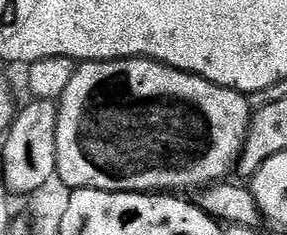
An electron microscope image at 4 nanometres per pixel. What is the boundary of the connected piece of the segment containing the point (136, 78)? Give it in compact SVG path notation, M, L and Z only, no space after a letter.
M126 57L116 61L84 61L76 68L73 80L69 87L59 96L57 108L57 163L55 171L58 180L63 180L68 185L68 190L96 189L97 191L109 191L110 193L150 193L156 191L183 191L179 189L191 189L198 191L205 185L214 185L216 181L224 180L227 173L236 168L239 157L243 153L243 144L247 138L247 132L251 126L251 114L253 105L248 98L236 89L226 89L198 77L196 73L186 73L175 69L172 65L166 65L160 61L154 61L148 57Z

